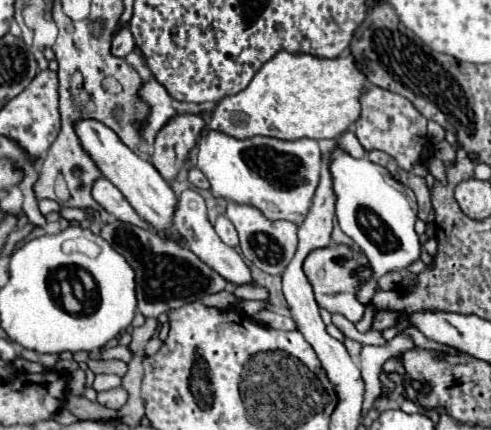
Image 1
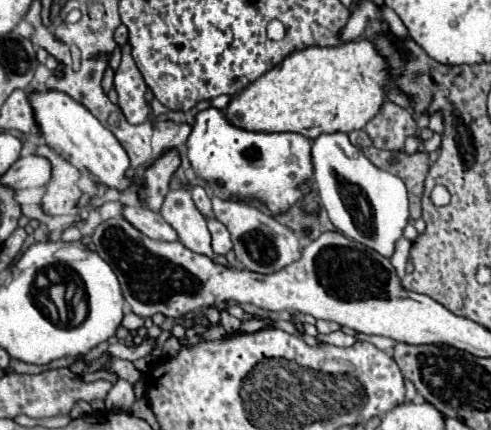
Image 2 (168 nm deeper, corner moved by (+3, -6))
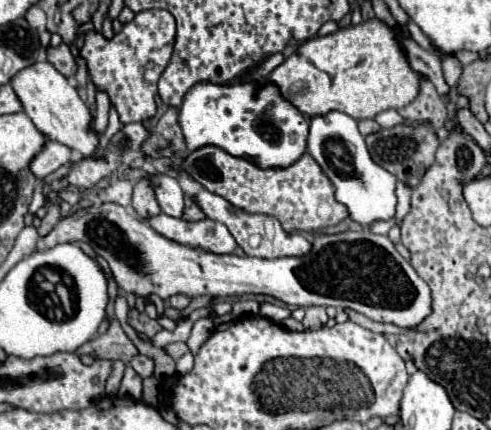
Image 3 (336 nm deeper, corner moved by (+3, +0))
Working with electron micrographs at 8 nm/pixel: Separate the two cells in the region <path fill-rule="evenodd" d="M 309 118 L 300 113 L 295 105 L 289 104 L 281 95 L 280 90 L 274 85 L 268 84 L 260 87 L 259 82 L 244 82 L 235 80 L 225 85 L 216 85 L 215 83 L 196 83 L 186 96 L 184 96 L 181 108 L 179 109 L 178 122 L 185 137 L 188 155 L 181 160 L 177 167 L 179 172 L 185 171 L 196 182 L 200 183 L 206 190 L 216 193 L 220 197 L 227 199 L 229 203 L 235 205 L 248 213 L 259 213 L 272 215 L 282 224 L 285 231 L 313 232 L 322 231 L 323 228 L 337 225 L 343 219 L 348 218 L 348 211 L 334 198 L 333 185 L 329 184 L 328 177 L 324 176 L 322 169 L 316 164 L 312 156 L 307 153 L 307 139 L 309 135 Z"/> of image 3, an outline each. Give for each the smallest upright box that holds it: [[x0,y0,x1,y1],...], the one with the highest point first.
[[178,80,309,169],[178,145,348,232]]

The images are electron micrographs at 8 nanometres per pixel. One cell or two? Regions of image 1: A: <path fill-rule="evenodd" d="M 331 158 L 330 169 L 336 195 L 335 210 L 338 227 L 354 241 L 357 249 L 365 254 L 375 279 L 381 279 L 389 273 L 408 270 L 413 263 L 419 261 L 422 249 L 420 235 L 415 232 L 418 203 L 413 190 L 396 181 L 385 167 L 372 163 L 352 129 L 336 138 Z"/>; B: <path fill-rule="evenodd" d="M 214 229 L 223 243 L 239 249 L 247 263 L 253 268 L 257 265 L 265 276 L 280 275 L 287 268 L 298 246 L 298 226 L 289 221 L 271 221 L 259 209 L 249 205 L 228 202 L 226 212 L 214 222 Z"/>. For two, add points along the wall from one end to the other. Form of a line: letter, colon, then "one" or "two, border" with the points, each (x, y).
A: two, border (335, 147), (341, 148), (355, 158), (360, 158), (363, 155), (366, 156)
B: two, border (224, 214), (236, 230), (239, 248)

